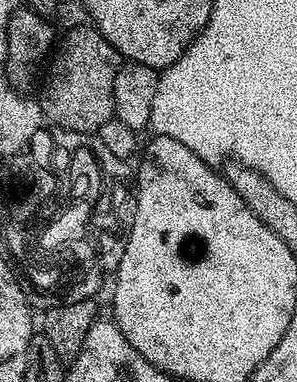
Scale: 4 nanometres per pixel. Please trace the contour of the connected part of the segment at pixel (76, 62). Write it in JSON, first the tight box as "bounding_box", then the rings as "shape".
{"bounding_box":[39,24,124,135],"shape":[[[86,24],[72,28],[66,35],[39,94],[45,120],[55,128],[89,135],[99,132],[102,124],[115,116],[114,80],[124,58],[101,30]]]}

